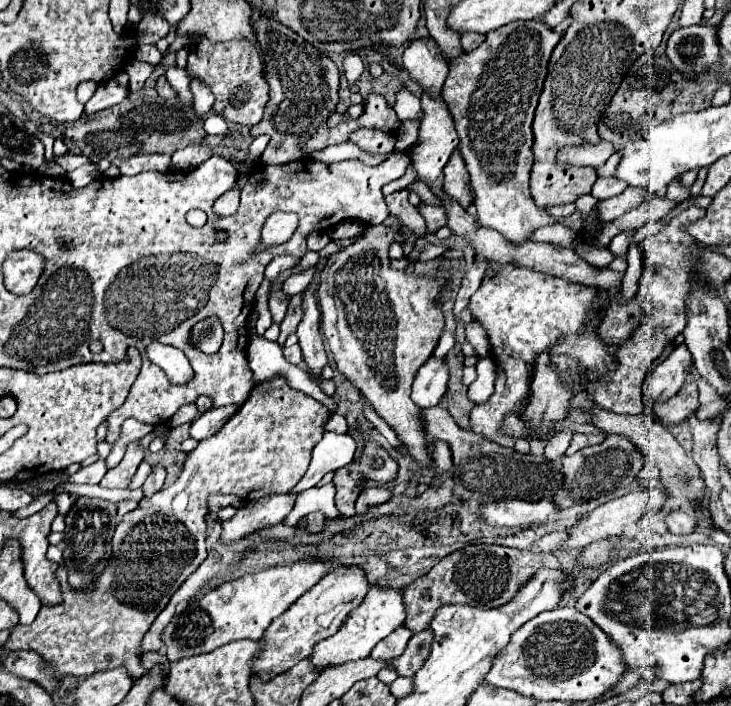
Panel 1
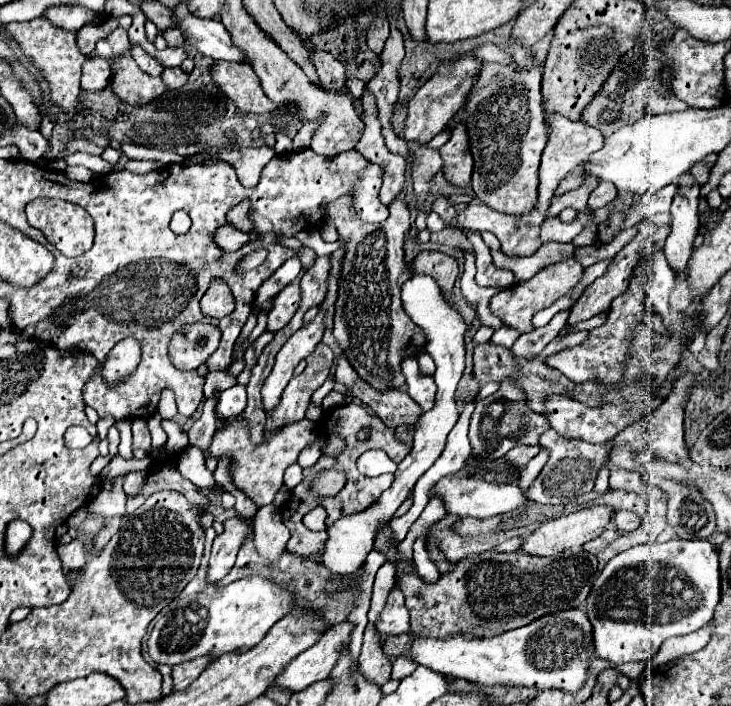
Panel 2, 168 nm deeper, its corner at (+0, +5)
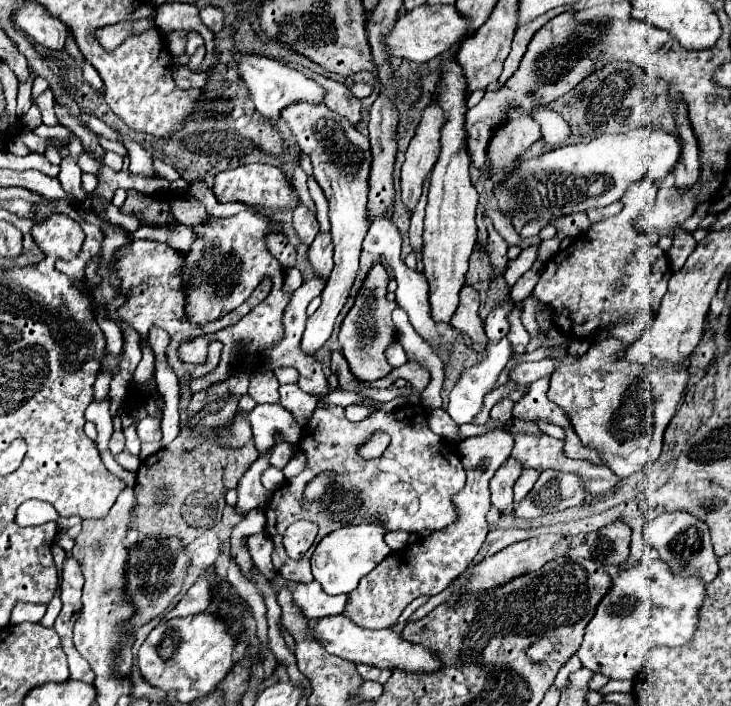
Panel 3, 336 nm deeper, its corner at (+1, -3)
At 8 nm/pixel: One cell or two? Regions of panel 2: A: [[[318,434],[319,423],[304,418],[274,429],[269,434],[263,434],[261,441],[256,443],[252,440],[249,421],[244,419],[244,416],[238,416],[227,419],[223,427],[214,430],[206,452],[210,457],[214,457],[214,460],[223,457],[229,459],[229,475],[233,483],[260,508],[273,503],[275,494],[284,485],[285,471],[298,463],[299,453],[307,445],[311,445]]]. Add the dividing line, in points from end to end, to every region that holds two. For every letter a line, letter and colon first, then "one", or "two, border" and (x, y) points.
A: one

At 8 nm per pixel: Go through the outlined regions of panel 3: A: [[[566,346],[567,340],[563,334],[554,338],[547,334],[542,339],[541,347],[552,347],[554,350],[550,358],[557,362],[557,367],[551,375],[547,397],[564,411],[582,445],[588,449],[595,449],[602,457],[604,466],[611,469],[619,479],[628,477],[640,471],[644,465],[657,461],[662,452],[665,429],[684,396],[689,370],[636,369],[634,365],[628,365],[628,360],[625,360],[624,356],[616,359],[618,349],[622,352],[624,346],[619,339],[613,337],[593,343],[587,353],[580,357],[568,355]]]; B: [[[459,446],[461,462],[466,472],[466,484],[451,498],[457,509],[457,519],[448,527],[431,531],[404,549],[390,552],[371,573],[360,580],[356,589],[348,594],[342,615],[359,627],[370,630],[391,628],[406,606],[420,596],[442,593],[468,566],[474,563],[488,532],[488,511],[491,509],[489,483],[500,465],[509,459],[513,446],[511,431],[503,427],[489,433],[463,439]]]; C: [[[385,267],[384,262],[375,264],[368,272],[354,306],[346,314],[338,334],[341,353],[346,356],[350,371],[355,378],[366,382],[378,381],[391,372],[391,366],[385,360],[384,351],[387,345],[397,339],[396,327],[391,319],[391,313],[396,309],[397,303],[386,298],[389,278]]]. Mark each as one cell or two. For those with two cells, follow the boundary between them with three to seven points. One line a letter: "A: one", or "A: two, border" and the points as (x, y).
A: one
B: one
C: one

